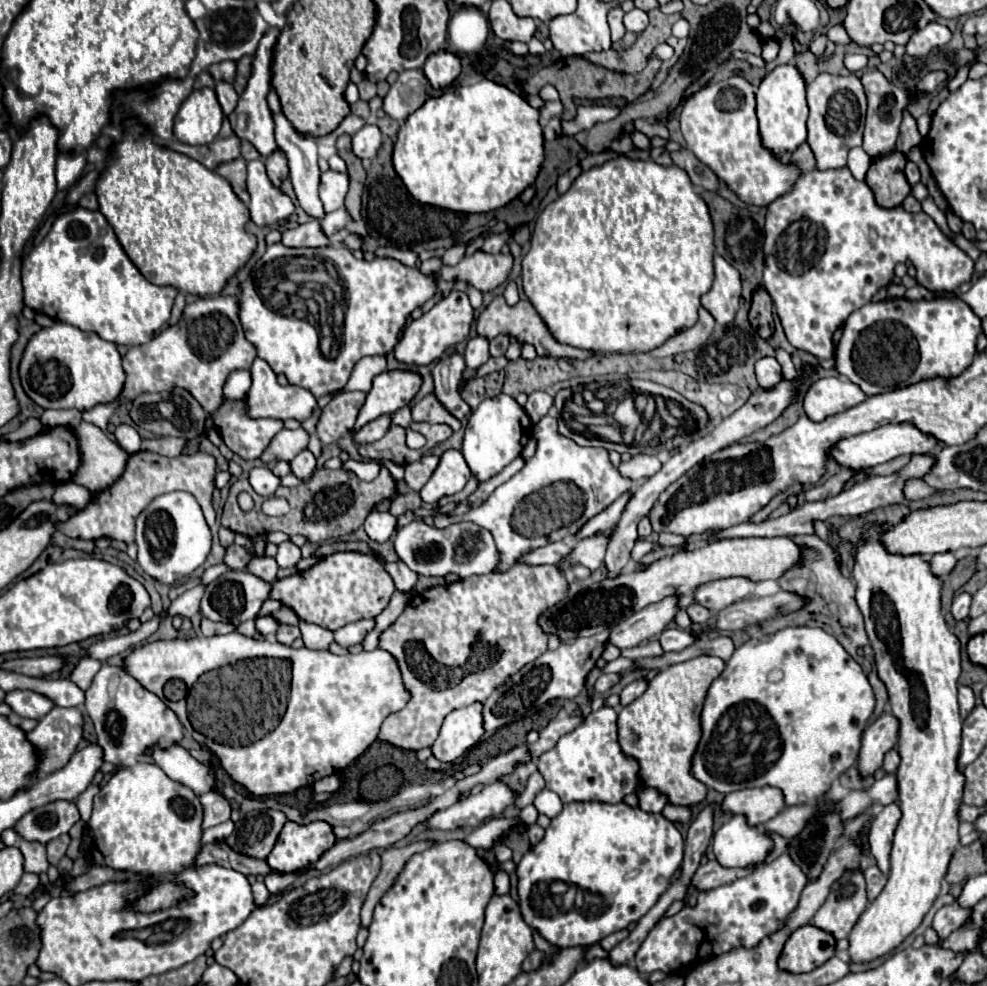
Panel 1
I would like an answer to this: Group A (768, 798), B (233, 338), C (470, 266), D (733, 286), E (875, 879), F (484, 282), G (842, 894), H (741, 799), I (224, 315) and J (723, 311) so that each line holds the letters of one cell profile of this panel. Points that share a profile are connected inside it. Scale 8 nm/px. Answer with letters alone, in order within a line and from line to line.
A H
B I
C F
D J
E
G

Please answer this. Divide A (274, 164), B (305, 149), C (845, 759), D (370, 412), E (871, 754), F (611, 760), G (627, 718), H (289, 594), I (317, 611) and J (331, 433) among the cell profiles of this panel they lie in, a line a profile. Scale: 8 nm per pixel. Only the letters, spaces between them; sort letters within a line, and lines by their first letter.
A
B
C
D
E
F
G
H I
J

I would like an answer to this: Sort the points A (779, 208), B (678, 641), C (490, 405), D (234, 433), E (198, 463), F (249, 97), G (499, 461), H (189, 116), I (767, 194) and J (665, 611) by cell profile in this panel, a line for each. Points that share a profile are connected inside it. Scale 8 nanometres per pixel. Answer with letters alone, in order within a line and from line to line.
A
B
C G
D
E
F
H
I
J

